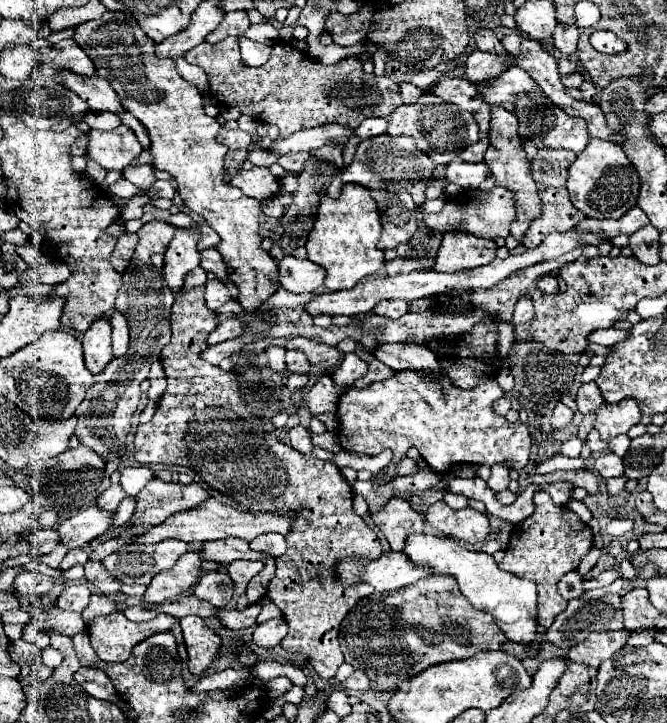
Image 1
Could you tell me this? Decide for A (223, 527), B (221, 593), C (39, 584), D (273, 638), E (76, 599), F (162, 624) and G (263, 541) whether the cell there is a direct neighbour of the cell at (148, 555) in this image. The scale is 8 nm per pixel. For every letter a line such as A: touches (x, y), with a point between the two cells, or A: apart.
A: touches (159, 540)
B: apart
C: apart
D: apart
E: apart
F: apart
G: apart

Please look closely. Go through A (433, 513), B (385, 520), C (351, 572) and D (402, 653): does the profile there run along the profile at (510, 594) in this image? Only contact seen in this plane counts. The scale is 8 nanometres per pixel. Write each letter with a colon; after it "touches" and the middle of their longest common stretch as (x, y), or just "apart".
A: touches (446, 536)
B: touches (409, 537)
C: touches (418, 562)
D: touches (484, 612)

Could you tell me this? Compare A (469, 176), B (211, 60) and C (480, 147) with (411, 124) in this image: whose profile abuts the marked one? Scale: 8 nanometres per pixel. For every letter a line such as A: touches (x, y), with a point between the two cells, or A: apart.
A: touches (452, 159)
B: touches (394, 109)
C: touches (469, 144)

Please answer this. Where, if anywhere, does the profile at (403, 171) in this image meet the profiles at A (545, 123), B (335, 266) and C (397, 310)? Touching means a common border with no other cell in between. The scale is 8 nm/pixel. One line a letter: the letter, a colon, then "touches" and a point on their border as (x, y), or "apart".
A: apart
B: touches (358, 184)
C: apart

